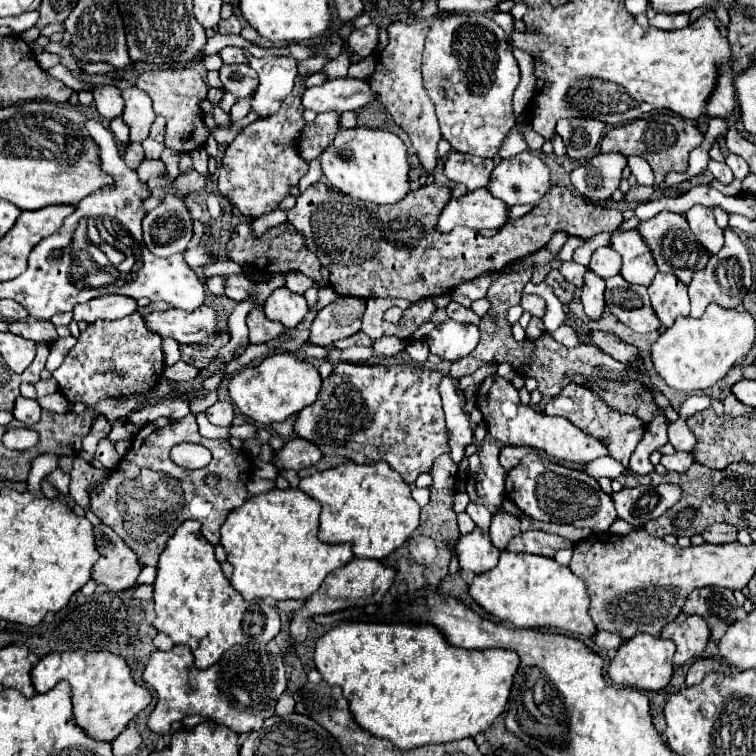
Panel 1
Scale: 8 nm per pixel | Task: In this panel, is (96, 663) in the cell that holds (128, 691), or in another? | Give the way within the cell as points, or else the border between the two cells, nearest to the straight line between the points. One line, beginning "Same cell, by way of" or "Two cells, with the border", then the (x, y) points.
Same cell, by way of (107, 689)

